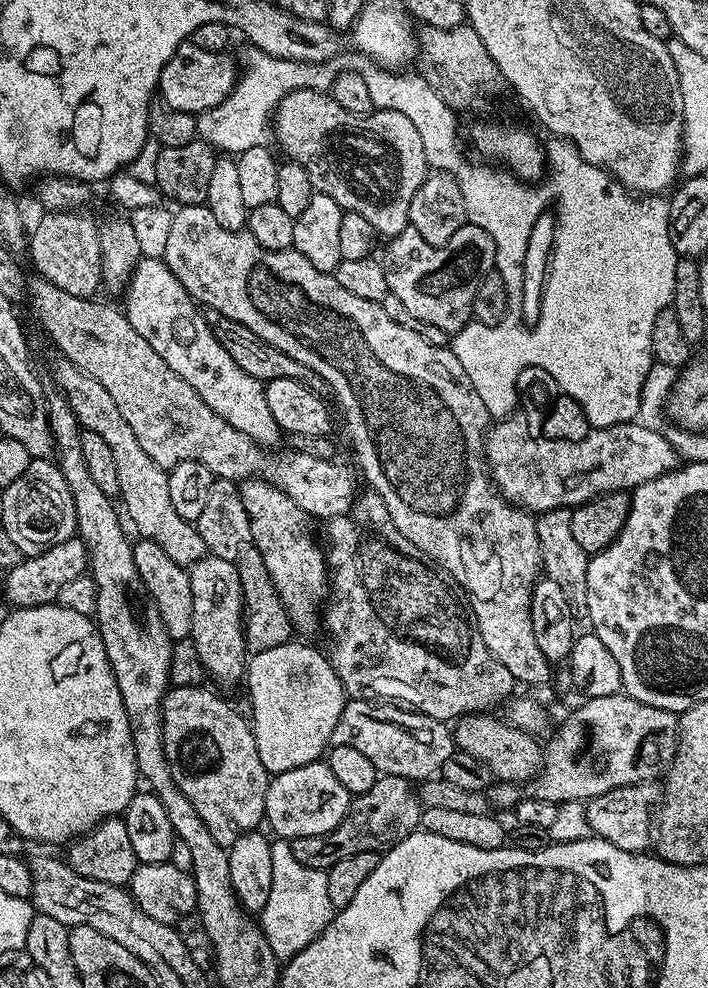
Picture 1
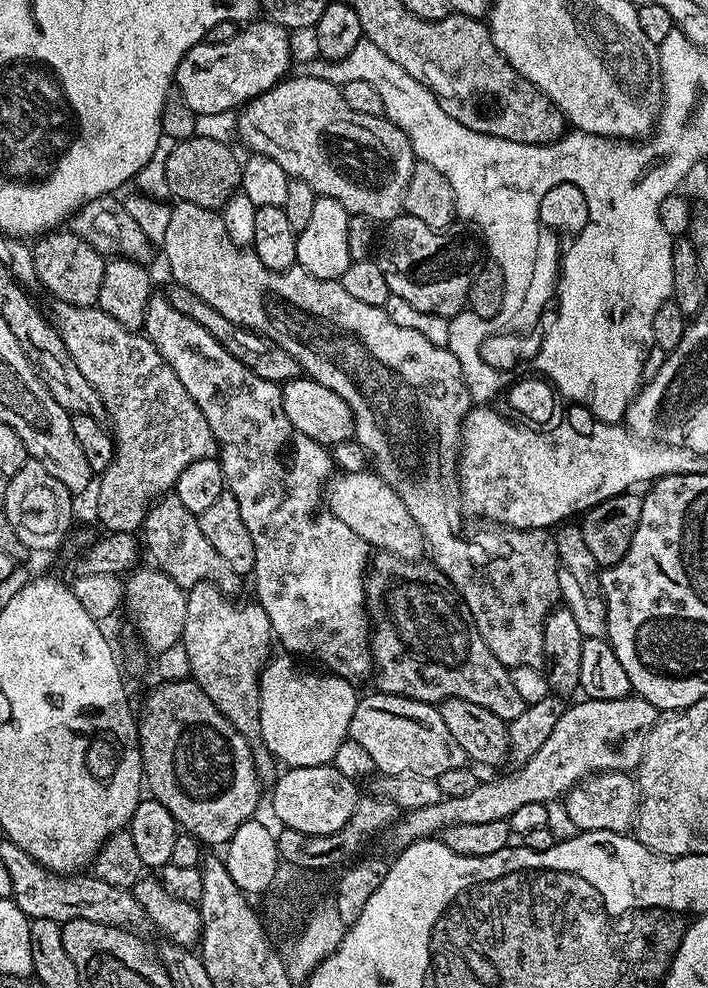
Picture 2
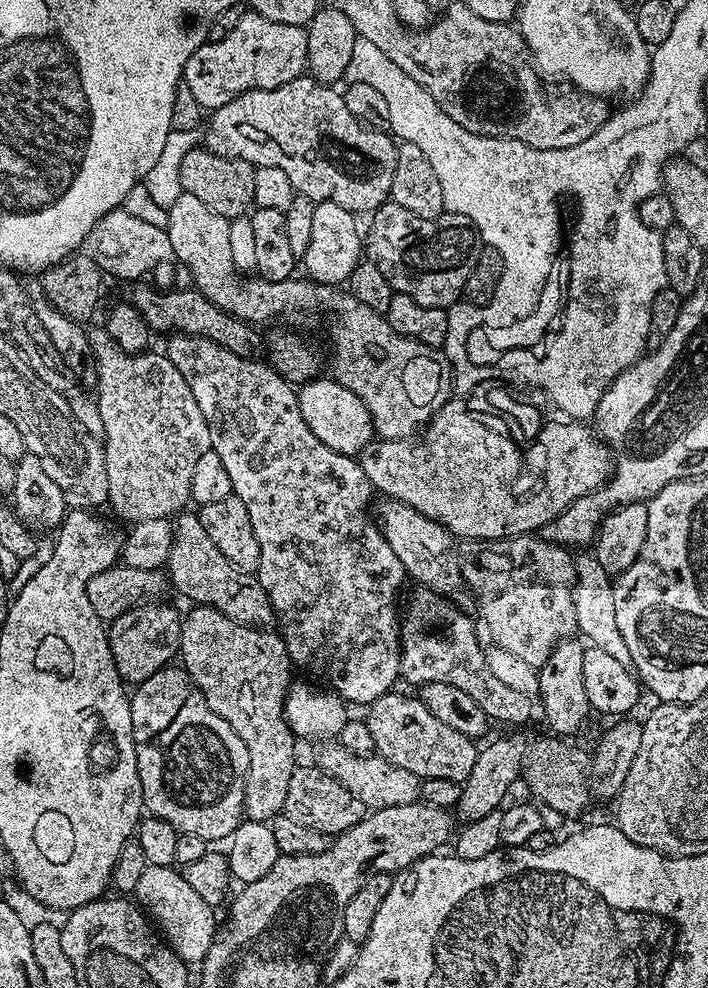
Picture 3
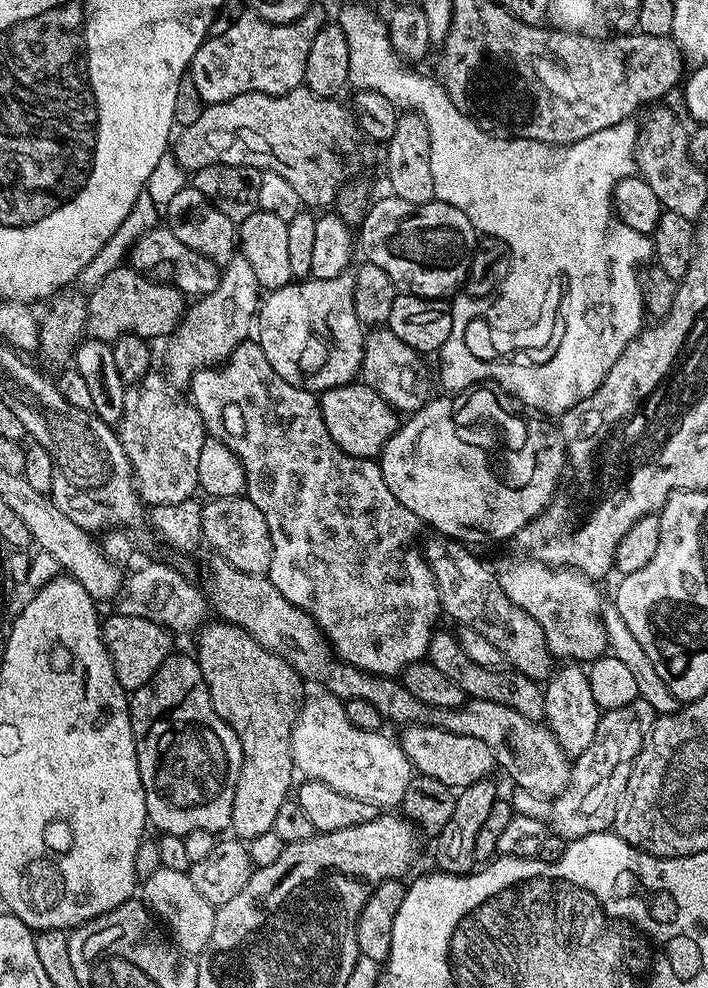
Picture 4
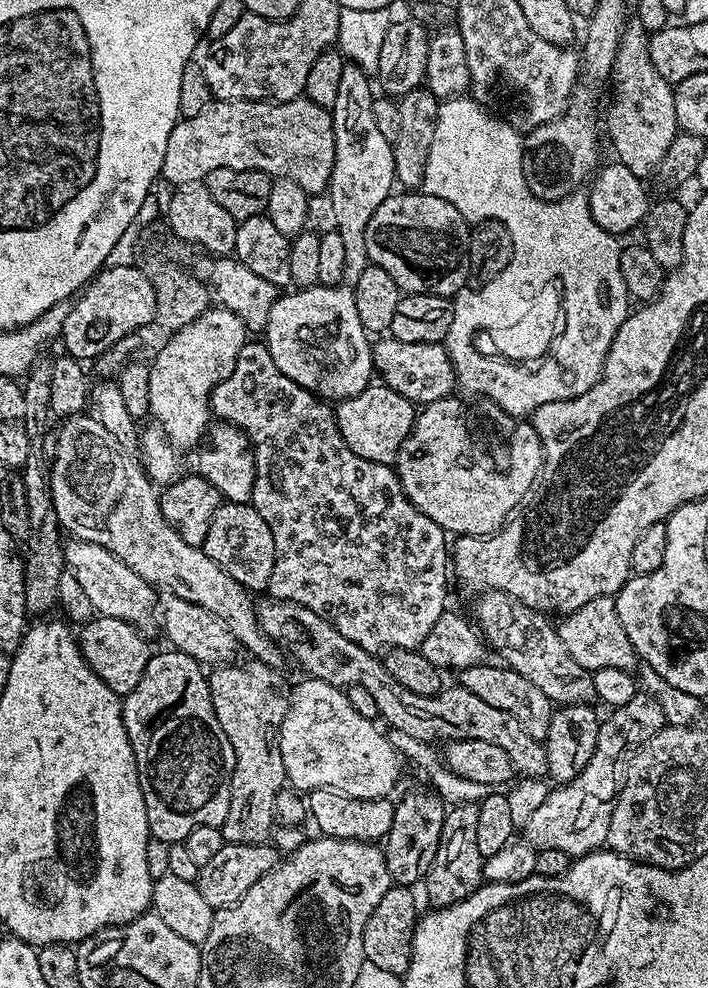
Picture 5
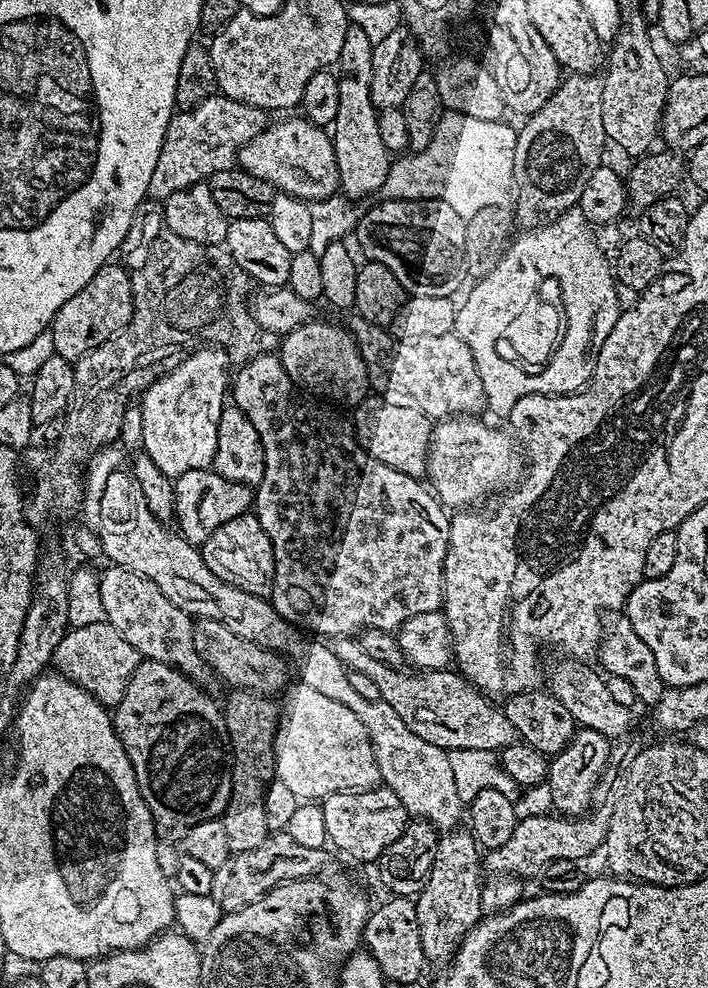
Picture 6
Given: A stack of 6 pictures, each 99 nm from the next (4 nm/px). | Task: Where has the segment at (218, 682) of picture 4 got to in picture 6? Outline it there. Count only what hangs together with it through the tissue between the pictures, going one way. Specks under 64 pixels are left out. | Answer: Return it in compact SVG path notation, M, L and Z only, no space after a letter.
M232 690L229 693L222 711L232 743L232 789L222 818L234 853L255 850L270 834L266 822L266 790L276 774L276 727L280 725L281 705L262 692Z

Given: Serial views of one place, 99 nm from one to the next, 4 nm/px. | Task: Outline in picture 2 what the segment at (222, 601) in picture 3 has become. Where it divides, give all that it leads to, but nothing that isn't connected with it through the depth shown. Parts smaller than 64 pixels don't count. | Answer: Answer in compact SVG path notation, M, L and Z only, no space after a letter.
M175 494L161 495L156 502L156 508L154 506L148 508L142 529L142 544L147 555L148 552L152 555L151 563L162 569L170 578L174 578L174 582L178 582L178 586L182 589L187 590L193 588L196 584L207 582L218 585L223 592L236 594L236 591L240 588L240 580L242 580L241 573L232 572L230 566L226 566L226 562L222 562L218 550L214 550L214 546L210 546L206 534L202 534L200 517L195 516L190 510L186 510L186 506L182 506L182 502L178 502Z

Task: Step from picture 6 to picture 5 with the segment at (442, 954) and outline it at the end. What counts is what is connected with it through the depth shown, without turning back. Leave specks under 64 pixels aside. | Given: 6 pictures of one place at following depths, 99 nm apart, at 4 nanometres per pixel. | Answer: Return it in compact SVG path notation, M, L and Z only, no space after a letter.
M460 804L449 807L442 822L442 838L438 842L438 854L423 881L428 891L429 905L447 906L465 900L476 891L484 880L485 856L478 850L478 807L476 804Z

